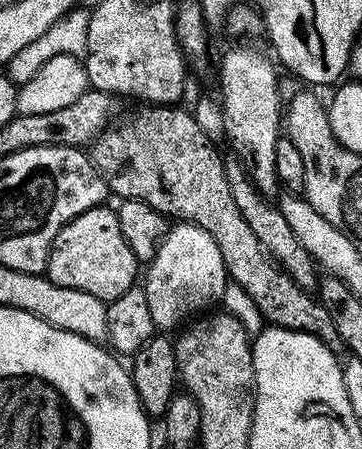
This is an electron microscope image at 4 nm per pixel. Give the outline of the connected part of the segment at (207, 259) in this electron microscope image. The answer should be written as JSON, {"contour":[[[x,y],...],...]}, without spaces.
{"contour":[[[179,220],[172,226],[175,227],[172,230],[170,227],[160,238],[141,282],[145,296],[149,299],[153,324],[163,332],[171,332],[167,330],[173,329],[182,318],[190,319],[211,308],[206,306],[213,305],[229,287],[227,265],[221,256],[221,248],[217,248],[217,240],[213,240],[205,228],[197,228],[192,222]]]}

